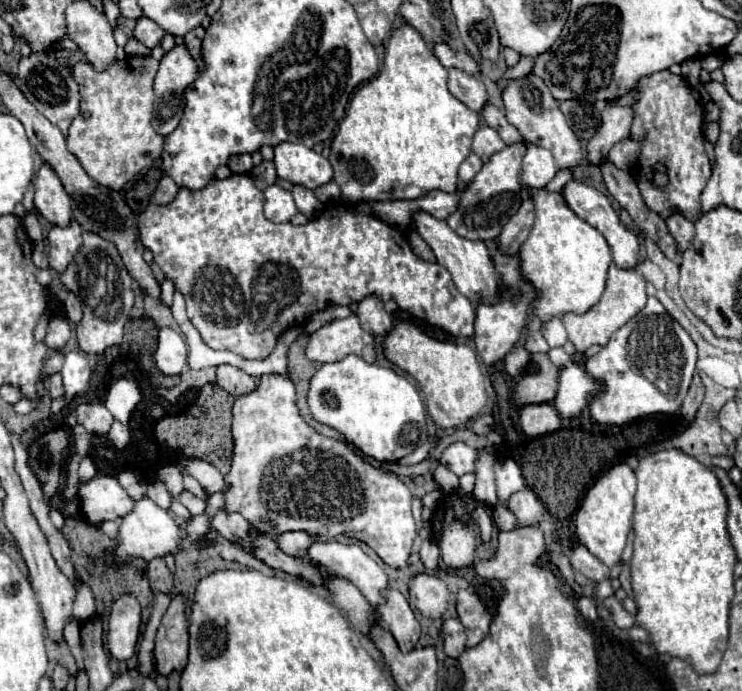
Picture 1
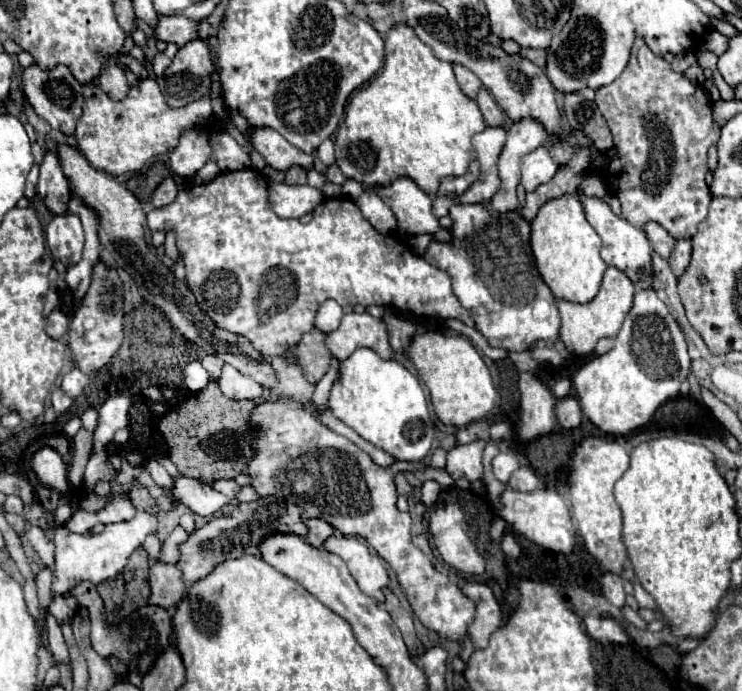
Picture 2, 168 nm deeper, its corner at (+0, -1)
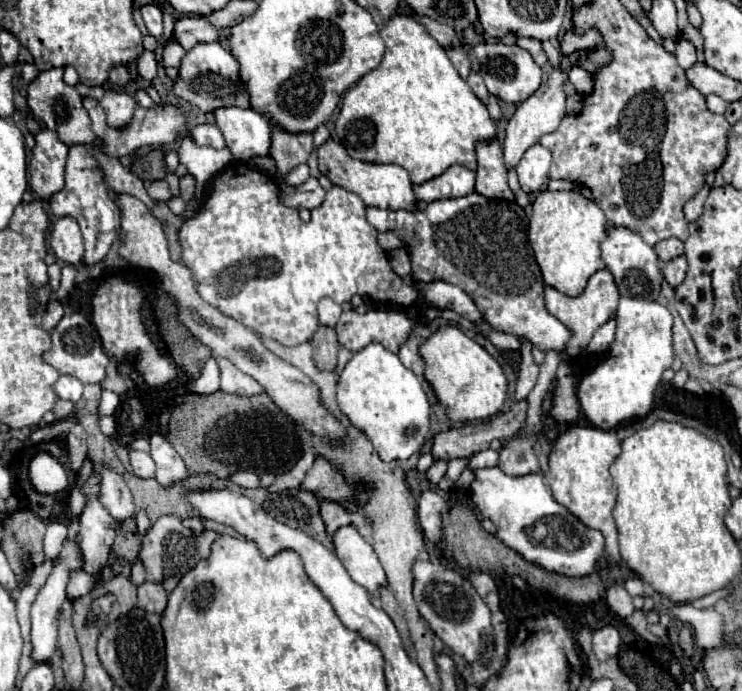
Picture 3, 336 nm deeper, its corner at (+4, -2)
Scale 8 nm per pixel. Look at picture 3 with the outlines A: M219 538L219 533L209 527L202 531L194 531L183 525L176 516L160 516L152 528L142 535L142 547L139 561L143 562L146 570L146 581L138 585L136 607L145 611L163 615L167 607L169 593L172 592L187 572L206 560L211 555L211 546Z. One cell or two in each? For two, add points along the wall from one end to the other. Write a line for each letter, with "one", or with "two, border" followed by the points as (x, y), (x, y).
A: two, border (146, 581), (160, 581), (169, 592)

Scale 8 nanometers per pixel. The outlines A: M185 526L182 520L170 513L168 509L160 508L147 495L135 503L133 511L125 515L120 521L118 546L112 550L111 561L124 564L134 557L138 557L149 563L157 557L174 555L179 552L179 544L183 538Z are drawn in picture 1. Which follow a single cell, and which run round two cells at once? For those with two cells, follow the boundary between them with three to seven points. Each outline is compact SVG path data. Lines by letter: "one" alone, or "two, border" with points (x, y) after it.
A: one

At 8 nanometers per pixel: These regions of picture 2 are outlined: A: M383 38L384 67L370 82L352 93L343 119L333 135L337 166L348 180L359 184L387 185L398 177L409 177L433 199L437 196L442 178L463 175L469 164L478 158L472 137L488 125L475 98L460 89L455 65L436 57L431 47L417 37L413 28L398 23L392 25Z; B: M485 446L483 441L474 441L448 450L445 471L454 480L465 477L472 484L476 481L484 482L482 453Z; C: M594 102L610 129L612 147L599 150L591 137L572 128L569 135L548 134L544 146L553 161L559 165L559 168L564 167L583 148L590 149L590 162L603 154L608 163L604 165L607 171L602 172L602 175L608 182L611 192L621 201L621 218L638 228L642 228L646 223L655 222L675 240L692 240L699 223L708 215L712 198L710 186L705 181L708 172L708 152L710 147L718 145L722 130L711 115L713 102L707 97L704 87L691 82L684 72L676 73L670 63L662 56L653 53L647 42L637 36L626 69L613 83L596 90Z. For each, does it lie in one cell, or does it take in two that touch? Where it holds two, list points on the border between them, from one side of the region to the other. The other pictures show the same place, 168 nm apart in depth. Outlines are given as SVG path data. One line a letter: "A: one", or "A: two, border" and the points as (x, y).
A: one
B: one
C: one

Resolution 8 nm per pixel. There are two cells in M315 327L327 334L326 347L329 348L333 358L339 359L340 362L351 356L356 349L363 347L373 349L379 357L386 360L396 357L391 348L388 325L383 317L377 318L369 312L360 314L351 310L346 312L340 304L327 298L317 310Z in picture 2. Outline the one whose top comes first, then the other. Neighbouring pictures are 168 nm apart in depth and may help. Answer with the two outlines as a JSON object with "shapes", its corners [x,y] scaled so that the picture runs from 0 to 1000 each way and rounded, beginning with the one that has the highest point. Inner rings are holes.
{"shapes":[[[[442,433],[435,437],[435,441],[427,449],[426,454],[426,476],[431,476],[435,482],[451,479],[461,465],[461,459],[466,453],[458,440],[454,440],[449,433]]],[[[468,450],[451,479],[441,483],[439,502],[449,518],[458,524],[473,515],[480,505],[503,505],[511,517],[524,521],[534,517],[526,498],[526,483],[518,460],[508,460],[497,452]]]]}

